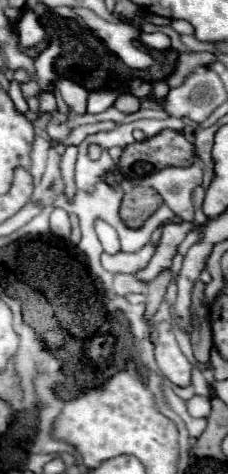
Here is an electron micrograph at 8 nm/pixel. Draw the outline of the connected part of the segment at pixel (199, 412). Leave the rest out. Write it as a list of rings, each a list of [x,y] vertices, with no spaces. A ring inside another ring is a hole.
[[[196,395],[192,397],[190,401],[186,401],[188,405],[188,413],[192,417],[208,417],[210,415],[210,399],[208,397],[202,397],[202,395]]]

